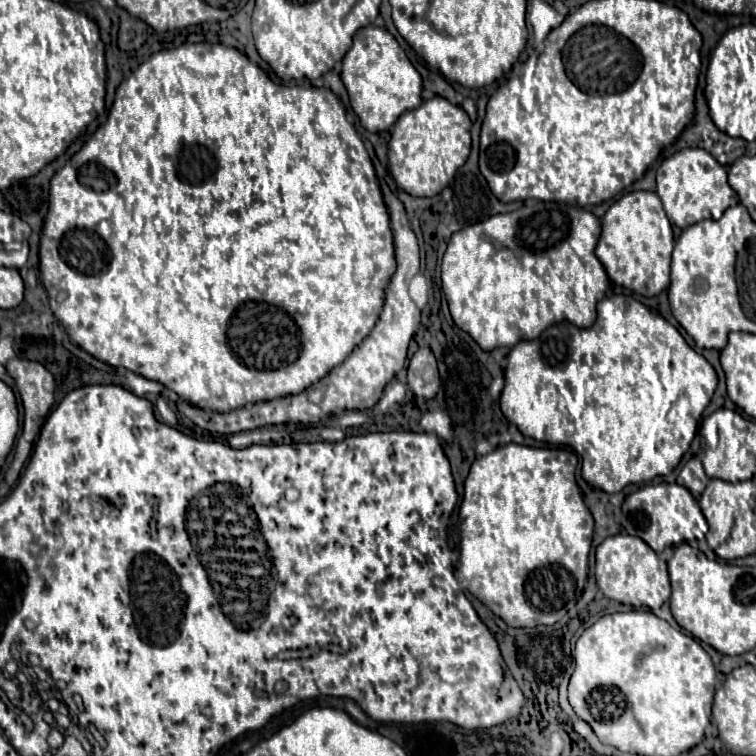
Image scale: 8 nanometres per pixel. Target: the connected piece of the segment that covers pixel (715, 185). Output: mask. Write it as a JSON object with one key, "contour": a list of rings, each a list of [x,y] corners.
{"contour":[[[682,149],[672,157],[664,159],[656,173],[658,197],[664,203],[664,211],[672,225],[684,229],[702,219],[720,219],[722,213],[738,203],[736,191],[726,181],[726,169],[704,149]]]}

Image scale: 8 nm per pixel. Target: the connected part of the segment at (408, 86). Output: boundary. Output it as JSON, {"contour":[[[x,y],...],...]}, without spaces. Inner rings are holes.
{"contour":[[[374,25],[354,33],[352,47],[342,61],[342,81],[362,127],[374,133],[390,129],[404,111],[416,109],[422,103],[420,73],[412,67],[398,41],[386,29]]]}

